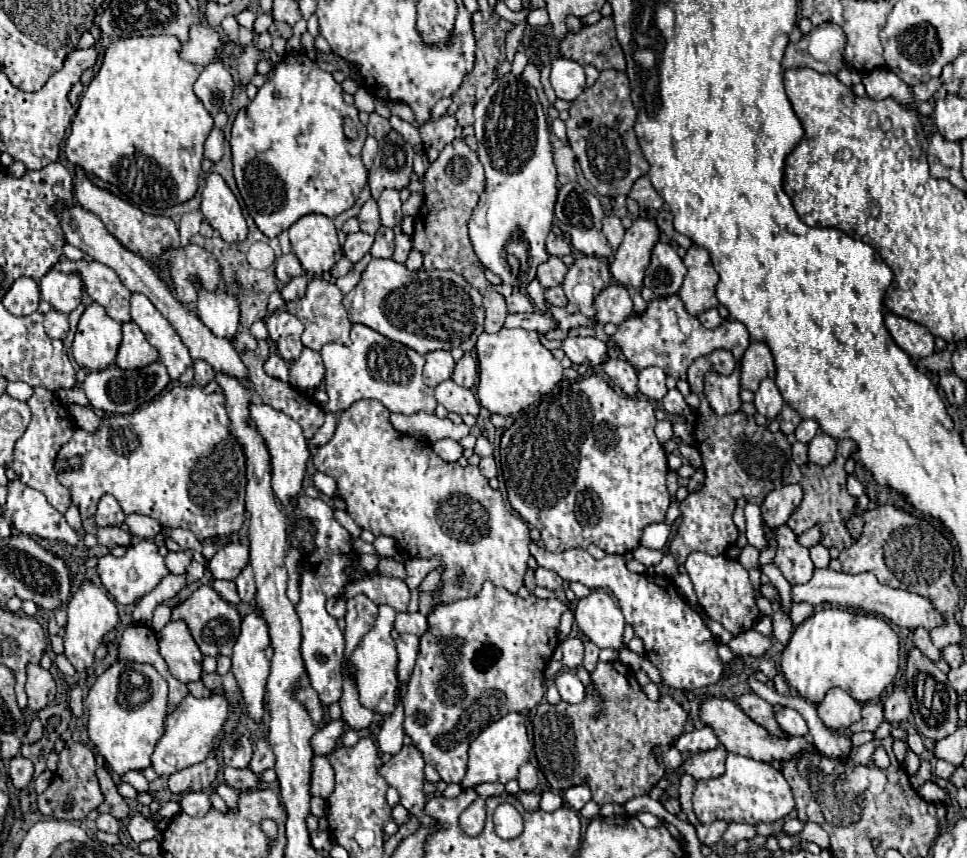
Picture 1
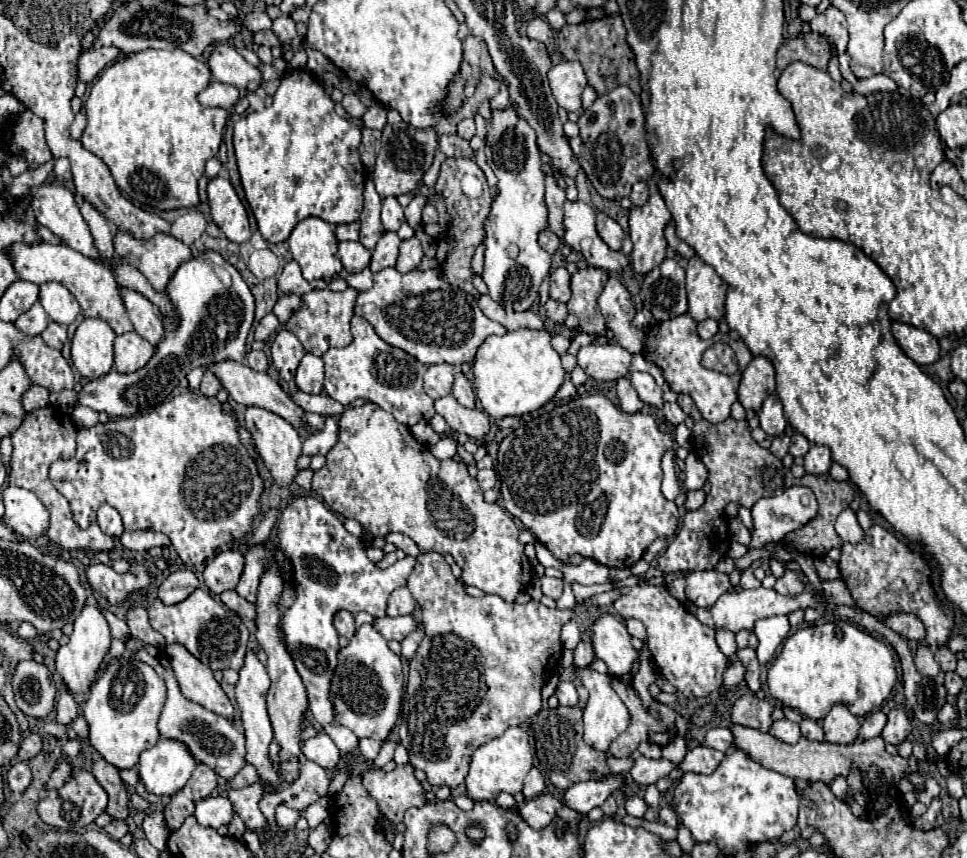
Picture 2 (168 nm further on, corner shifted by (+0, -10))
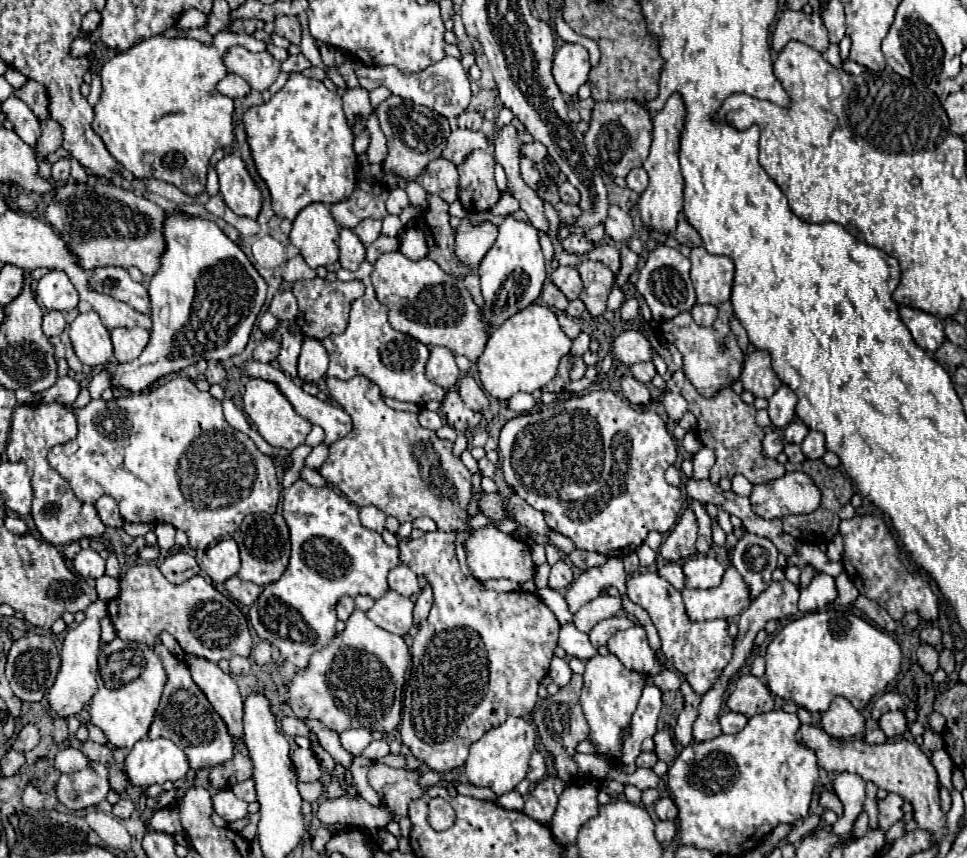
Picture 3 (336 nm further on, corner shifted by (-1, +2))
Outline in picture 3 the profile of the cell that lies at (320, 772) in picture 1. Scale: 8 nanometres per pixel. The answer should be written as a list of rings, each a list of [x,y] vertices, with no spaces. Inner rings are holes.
[[[296,748],[292,752],[292,762],[296,768],[296,776],[300,782],[316,782],[322,776],[322,766],[312,750]]]

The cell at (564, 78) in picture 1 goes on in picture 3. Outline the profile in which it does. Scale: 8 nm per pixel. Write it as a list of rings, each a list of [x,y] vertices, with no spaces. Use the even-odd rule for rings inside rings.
[[[562,44],[554,56],[552,74],[564,96],[576,96],[590,72],[588,50],[580,44]]]

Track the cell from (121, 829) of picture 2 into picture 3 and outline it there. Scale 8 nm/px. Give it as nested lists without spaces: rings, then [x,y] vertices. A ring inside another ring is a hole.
[[[120,798],[114,806],[112,806],[112,814],[118,818],[130,818],[134,812],[134,804],[128,798]]]

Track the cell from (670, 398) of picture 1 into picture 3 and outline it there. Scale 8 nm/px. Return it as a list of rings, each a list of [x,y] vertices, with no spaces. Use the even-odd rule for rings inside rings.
[[[666,392],[662,404],[664,404],[664,408],[666,408],[666,414],[668,414],[674,422],[678,422],[678,420],[682,418],[682,414],[686,412],[686,400],[684,400],[680,394]]]

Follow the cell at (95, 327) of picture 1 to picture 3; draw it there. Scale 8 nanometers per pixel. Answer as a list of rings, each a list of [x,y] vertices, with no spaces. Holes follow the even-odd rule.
[[[94,310],[76,316],[70,324],[70,340],[76,356],[86,366],[104,366],[112,360],[110,332]]]

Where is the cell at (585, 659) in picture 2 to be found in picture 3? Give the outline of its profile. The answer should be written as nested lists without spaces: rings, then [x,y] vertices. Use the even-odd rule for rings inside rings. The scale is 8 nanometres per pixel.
[[[612,616],[606,618],[602,622],[598,622],[592,630],[590,630],[590,642],[594,648],[600,648],[606,644],[606,640],[610,638],[617,630],[625,630],[634,626],[634,623],[628,616]]]

